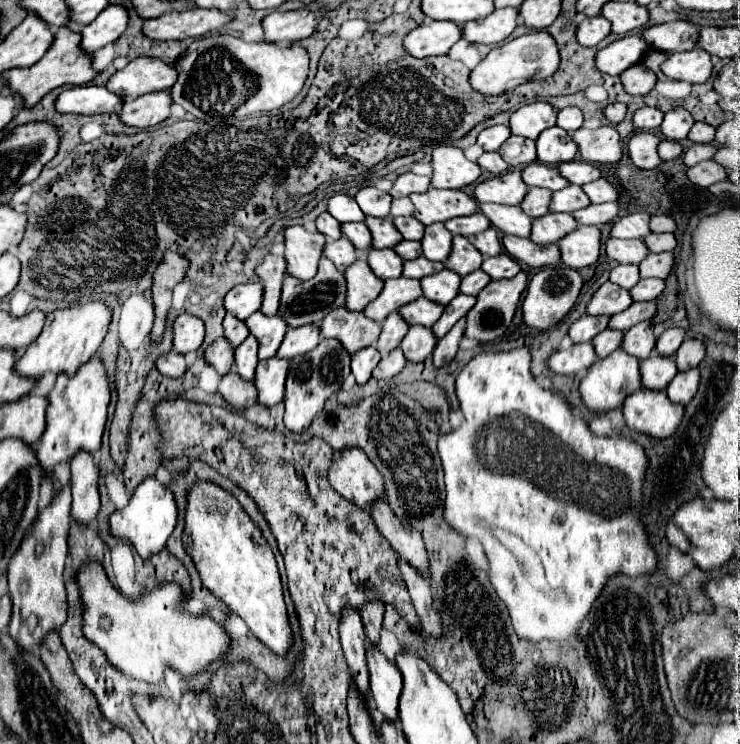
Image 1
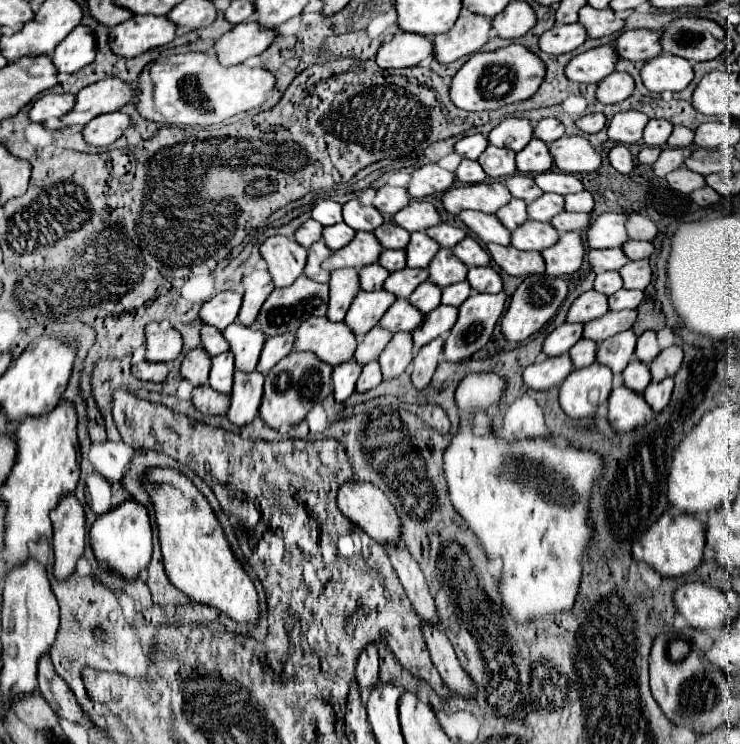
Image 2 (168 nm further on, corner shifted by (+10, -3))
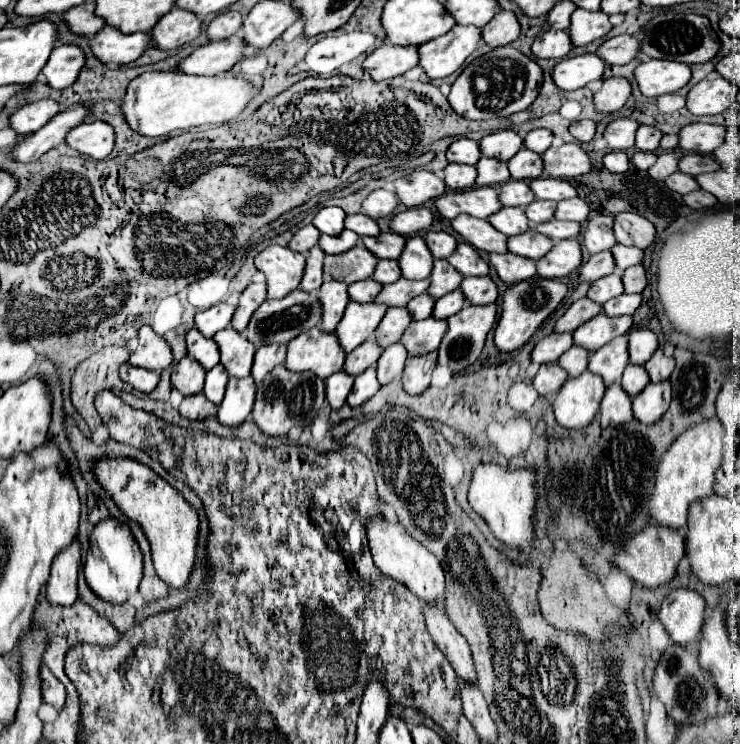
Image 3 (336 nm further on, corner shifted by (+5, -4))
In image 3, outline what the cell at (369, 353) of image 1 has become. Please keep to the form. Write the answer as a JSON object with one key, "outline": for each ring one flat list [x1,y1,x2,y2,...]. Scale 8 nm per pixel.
{"outline":[[337,372,325,378,325,388,327,388,327,402,333,410,339,410,345,404,345,398,349,396,349,390,353,388,353,380,349,374]]}

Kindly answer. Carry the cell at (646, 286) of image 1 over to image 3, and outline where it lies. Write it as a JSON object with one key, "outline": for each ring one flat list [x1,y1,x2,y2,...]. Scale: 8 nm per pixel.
{"outline":[[621,294,605,302,603,312,607,316,623,316,623,314,631,316,639,308,639,304,641,304,641,294]]}

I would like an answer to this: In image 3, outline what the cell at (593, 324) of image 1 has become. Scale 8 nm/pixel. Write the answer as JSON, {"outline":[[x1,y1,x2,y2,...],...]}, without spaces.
{"outline":[[569,332,565,334,549,334,541,338,533,352,531,352,531,362,535,364,547,364,547,362,557,362,559,356,573,346,573,336]]}

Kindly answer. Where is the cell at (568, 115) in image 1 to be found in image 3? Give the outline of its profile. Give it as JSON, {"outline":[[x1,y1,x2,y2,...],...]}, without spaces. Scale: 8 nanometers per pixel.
{"outline":[[531,130,525,138,523,138,523,146,531,152,537,152,537,154,543,154,553,142,553,134,549,130]]}

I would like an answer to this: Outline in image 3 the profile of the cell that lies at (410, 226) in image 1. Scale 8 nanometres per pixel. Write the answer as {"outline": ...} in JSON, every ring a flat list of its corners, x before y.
{"outline":[[385,232,375,238,365,236,363,246,379,260,397,260,397,256,401,254,401,250,405,246,405,238,401,238,399,234,393,234,393,232]]}

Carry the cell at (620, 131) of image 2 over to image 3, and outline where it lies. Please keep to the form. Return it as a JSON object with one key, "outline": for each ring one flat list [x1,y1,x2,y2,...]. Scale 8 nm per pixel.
{"outline":[[619,118,607,124,603,138,607,140,607,146,611,150,627,150,635,146,635,132,639,124,629,118]]}

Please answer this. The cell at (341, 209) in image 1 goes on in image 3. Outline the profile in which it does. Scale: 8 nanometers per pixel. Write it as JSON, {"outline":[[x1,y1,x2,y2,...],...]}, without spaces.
{"outline":[[321,208,317,212,317,216,313,218,313,226,321,232,321,234,331,234,337,236,339,232,343,232,343,220,345,220,345,212,341,208]]}

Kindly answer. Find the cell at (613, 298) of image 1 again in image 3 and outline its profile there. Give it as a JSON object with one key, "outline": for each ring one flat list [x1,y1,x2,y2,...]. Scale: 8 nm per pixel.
{"outline":[[581,298,569,306,569,310,555,322,553,332,573,332,577,330,585,320,591,320,601,310,599,304,591,302,589,298]]}

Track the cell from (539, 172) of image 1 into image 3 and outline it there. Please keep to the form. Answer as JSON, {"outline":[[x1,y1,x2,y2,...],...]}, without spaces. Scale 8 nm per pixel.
{"outline":[[509,180,499,186,499,200,501,206,519,206,525,208,535,200,535,194,529,190,525,180]]}

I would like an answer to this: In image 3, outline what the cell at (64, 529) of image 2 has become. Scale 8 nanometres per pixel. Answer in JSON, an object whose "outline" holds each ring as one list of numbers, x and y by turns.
{"outline":[[79,542,57,554,47,582,47,602,55,606,71,606,77,600,77,570,81,566]]}

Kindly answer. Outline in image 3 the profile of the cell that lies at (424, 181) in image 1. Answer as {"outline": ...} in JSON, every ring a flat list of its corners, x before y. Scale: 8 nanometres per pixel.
{"outline":[[375,190,371,192,365,200,363,200,363,208,361,212,373,220,381,218,381,216,391,216,395,214,399,206,399,200,395,196,393,190]]}

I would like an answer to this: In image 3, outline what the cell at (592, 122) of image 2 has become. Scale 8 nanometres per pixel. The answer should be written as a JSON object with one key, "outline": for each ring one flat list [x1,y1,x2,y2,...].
{"outline":[[591,120,573,122,569,126,569,132,577,142,591,142,593,136,595,136,595,122,591,122]]}

